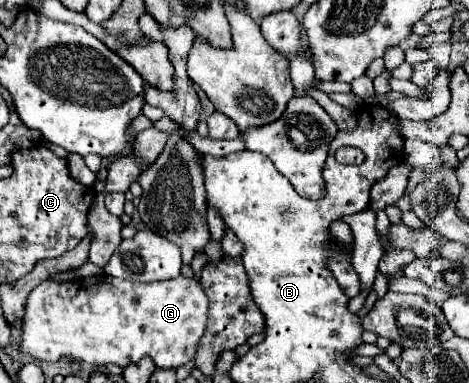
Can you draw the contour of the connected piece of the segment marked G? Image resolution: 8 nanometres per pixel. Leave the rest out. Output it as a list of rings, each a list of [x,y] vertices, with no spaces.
[[[89,277],[89,279],[75,279],[69,283],[53,283],[51,279],[43,281],[41,285],[37,285],[25,305],[25,317],[23,317],[23,335],[21,335],[21,349],[37,359],[43,361],[59,361],[59,359],[75,359],[75,361],[85,361],[91,365],[109,365],[115,363],[119,367],[127,367],[129,363],[137,363],[143,355],[149,355],[157,367],[179,367],[185,365],[187,361],[193,359],[195,351],[197,351],[197,341],[205,331],[205,319],[207,319],[207,295],[203,293],[201,285],[195,279],[187,279],[187,277],[177,277],[177,279],[167,279],[167,281],[155,281],[155,283],[133,283],[133,281],[123,281],[123,279],[115,279],[115,277]]]

